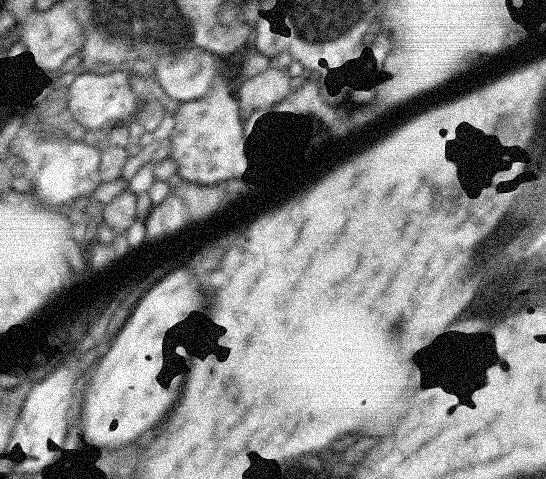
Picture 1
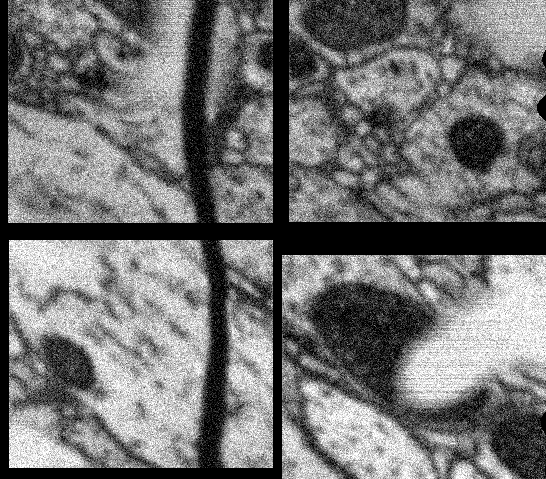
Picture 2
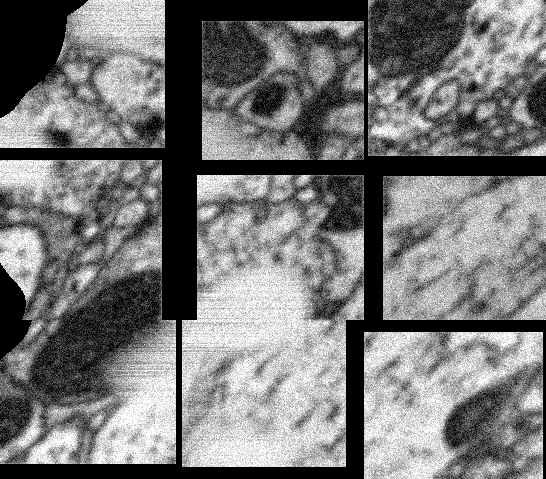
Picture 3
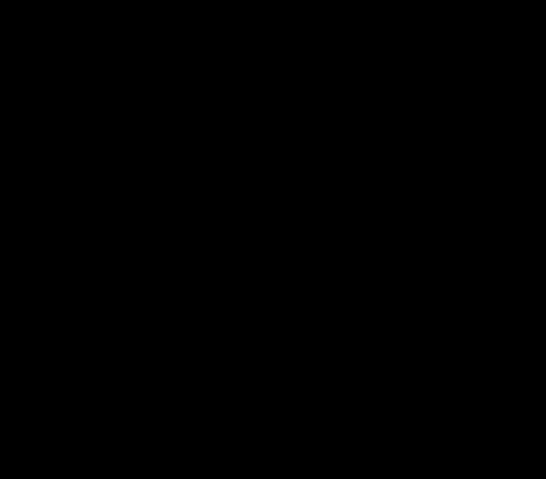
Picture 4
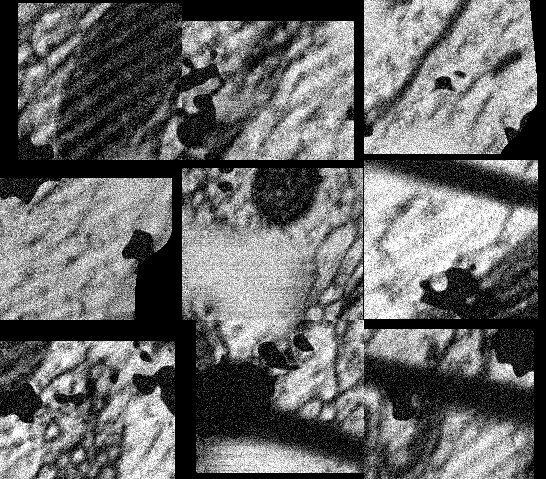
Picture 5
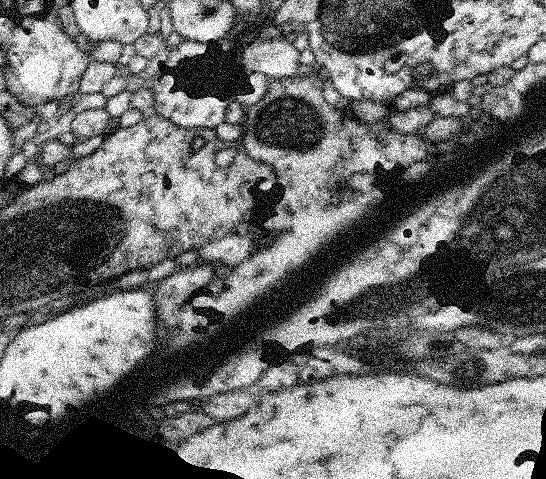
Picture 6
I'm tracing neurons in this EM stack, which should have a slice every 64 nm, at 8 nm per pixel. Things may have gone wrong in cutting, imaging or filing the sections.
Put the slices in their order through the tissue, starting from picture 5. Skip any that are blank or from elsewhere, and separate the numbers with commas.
5, 2, 3, 6, 1

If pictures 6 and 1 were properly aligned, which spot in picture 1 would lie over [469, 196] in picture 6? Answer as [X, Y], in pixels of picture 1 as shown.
[525, 123]

